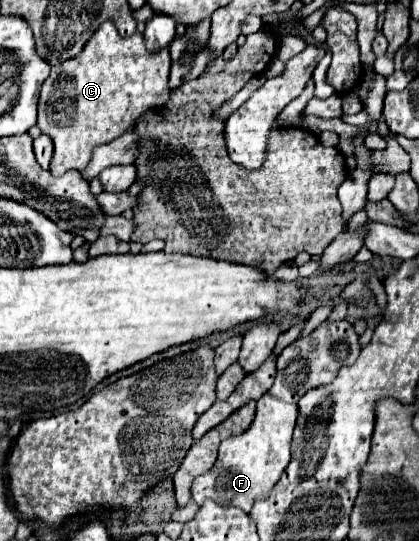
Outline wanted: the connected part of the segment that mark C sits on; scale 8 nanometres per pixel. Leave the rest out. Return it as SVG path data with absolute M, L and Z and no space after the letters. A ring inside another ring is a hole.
M104 22L76 58L52 66L42 86L38 126L54 142L50 172L54 176L62 176L68 170L82 172L96 146L122 136L146 110L162 108L170 96L168 74L168 50L148 54L142 34L136 32L130 38L120 38L114 24Z

